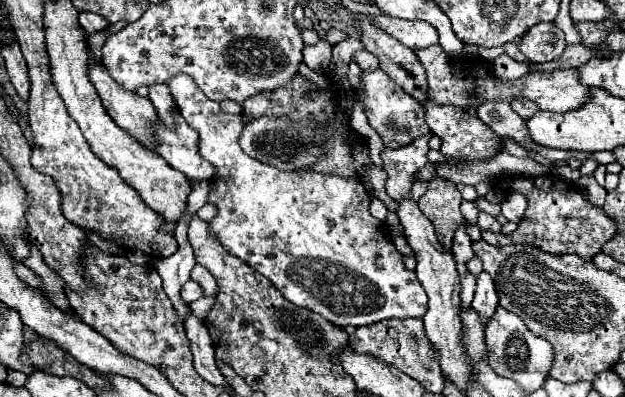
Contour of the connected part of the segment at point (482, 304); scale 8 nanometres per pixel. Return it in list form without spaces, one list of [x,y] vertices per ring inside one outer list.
[[[481,272],[477,276],[477,290],[475,290],[475,298],[473,298],[471,306],[473,306],[473,310],[479,312],[481,320],[487,322],[493,316],[497,304],[499,304],[499,300],[497,300],[495,284],[487,272]]]

